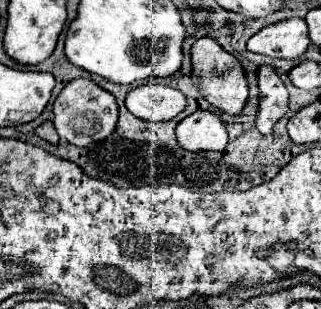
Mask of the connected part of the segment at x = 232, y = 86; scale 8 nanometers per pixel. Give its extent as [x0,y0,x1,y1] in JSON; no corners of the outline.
[191,36,249,114]

